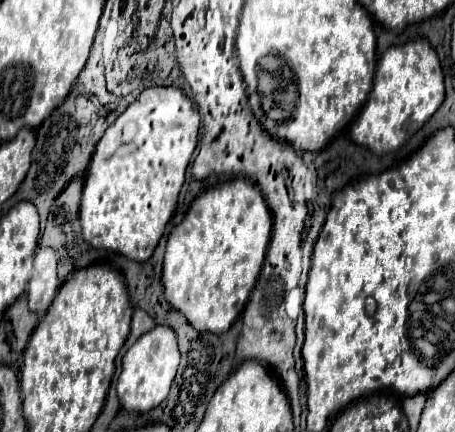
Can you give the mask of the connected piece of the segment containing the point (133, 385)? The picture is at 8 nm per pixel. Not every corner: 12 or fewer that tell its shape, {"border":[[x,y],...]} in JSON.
{"border":[[155,326],[123,356],[117,396],[145,414],[169,394],[179,348]]}

